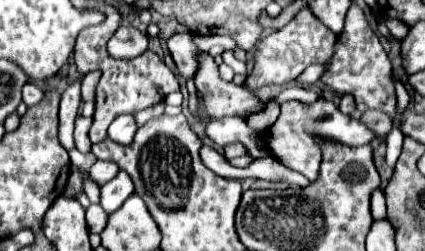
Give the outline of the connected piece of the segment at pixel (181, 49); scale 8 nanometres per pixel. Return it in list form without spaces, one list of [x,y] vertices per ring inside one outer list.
[[[188,31],[172,35],[168,39],[168,49],[176,61],[180,75],[186,79],[192,79],[198,71],[198,55],[202,53],[194,43],[194,35]]]

